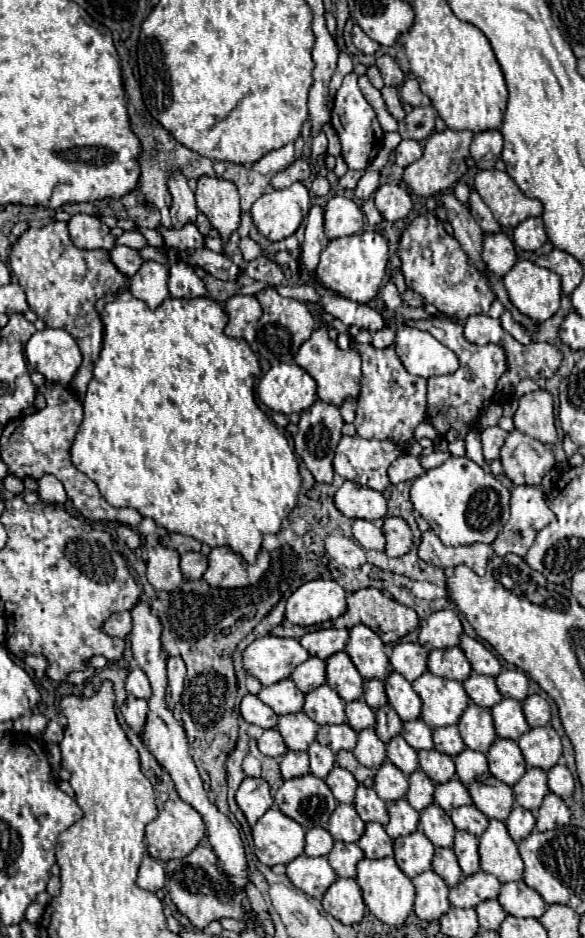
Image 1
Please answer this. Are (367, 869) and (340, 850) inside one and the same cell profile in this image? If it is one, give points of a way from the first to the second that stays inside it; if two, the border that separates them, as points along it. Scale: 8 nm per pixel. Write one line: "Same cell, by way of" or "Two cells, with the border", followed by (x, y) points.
Two cells, with the border (355, 879), (357, 875), (357, 862), (359, 862), (359, 860), (362, 860), (365, 857)

